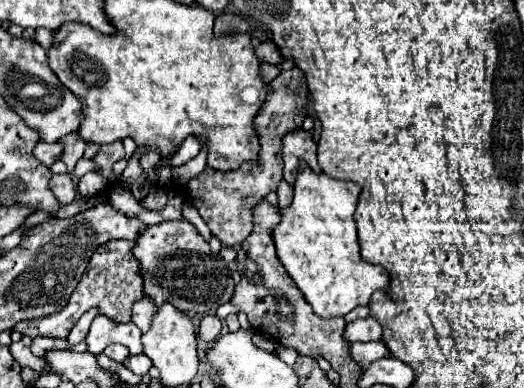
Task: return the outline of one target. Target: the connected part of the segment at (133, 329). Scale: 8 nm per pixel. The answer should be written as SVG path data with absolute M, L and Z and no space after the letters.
M98 315L92 321L90 333L86 337L88 351L92 355L102 353L110 343L122 343L128 347L130 355L142 353L142 331L130 321L130 323L116 323L108 319L106 315Z

